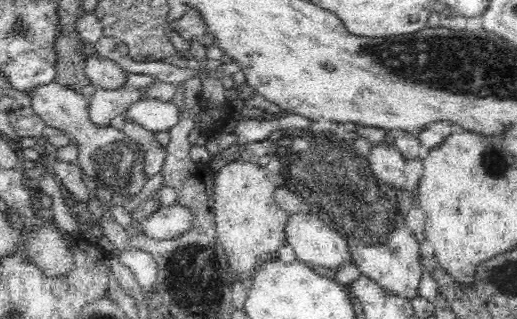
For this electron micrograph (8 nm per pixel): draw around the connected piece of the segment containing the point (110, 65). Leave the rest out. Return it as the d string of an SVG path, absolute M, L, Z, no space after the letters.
M99 53L86 57L84 69L96 88L110 91L120 89L127 82L128 72L120 66L120 60L106 58Z

